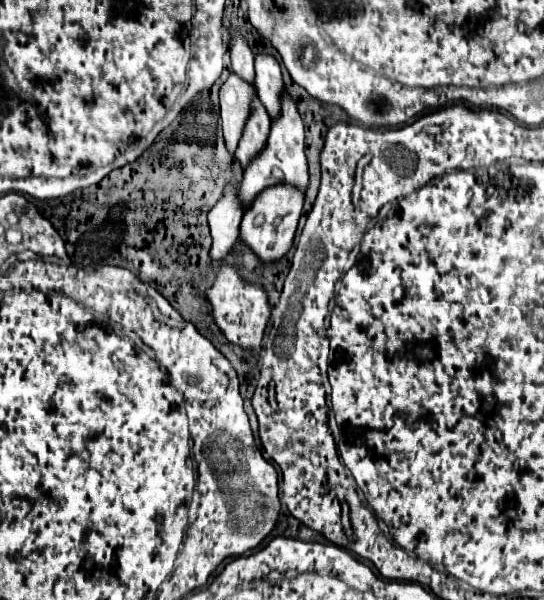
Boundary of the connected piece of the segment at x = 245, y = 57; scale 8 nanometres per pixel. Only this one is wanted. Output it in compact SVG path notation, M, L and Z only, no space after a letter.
M236 35L232 39L232 73L240 75L240 79L244 79L246 83L254 83L254 55L248 47L248 43L244 41L244 37Z

